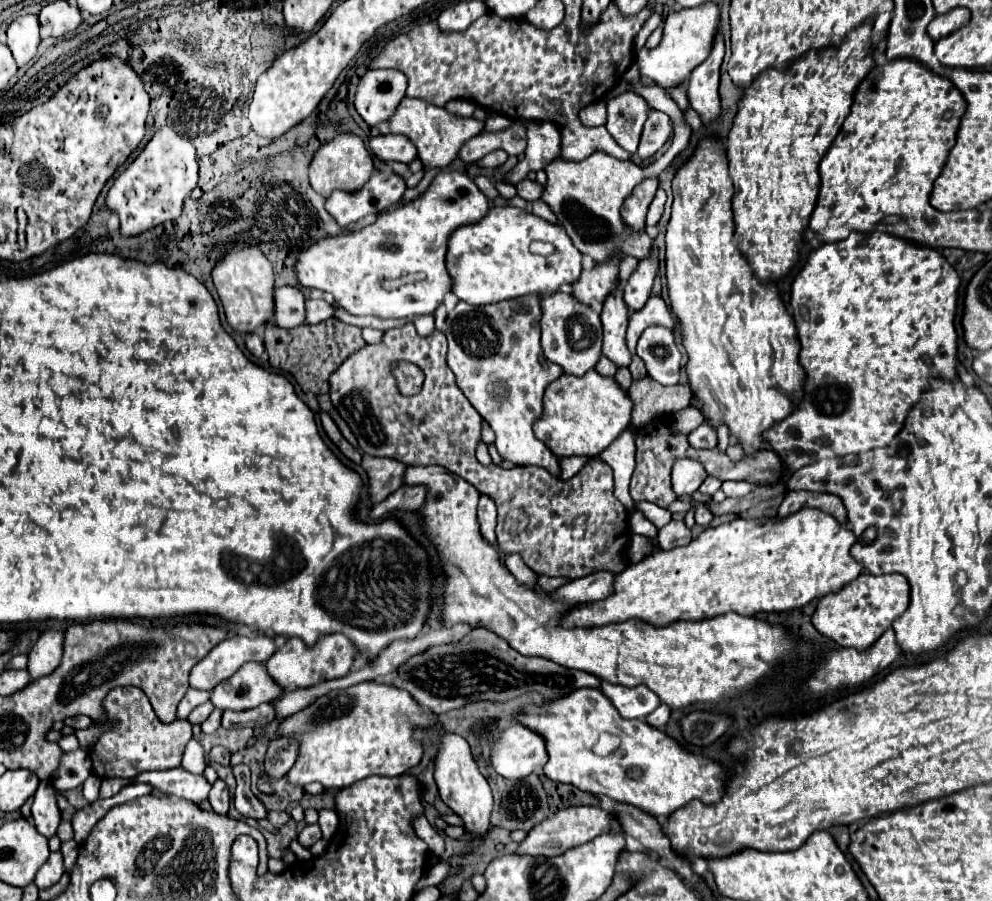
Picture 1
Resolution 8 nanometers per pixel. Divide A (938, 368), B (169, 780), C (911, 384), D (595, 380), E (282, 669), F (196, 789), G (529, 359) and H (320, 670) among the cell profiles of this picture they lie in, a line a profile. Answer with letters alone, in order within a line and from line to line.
A C
B F
D
E H
G

